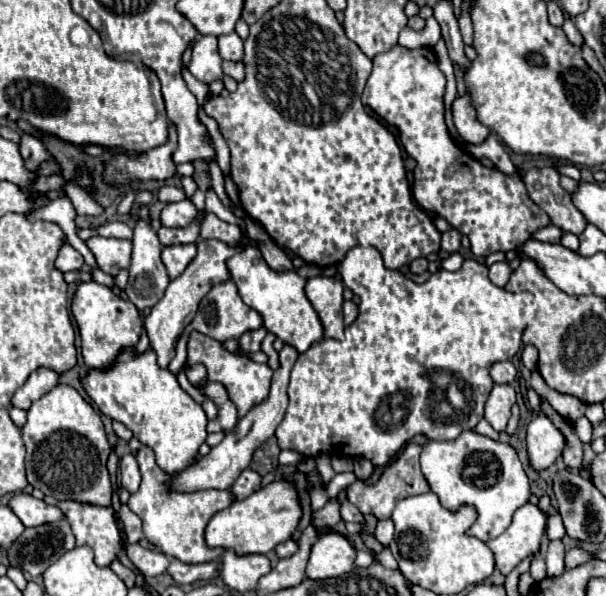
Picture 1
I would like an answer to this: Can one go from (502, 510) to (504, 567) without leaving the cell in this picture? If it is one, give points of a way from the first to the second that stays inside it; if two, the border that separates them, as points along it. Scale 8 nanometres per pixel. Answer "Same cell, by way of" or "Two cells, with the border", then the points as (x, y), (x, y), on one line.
Two cells, with the border (487, 543), (500, 536), (512, 523), (514, 512), (520, 506), (529, 502)

